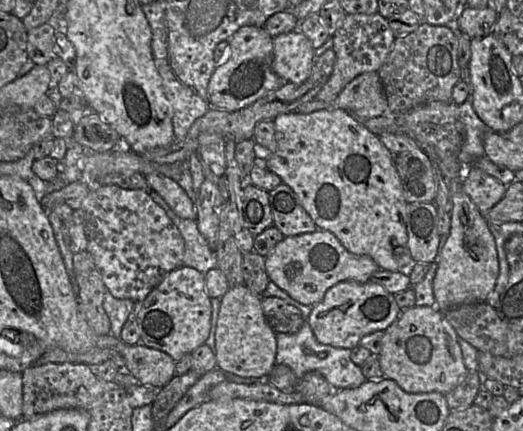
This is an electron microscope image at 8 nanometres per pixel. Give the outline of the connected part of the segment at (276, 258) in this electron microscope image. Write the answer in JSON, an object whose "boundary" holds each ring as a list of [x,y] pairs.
{"boundary":[[[327,230],[285,236],[265,256],[268,277],[294,300],[308,306],[321,302],[328,289],[343,281],[366,283],[380,268],[369,256],[350,253],[336,236]]]}

